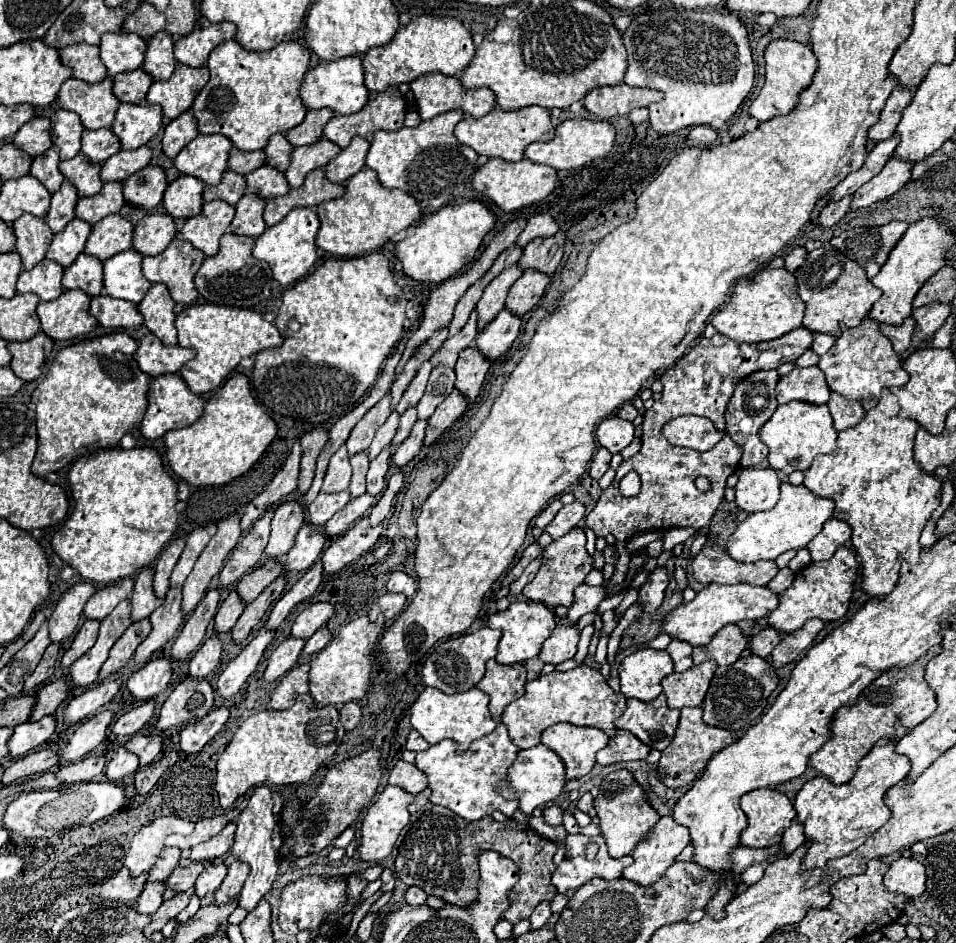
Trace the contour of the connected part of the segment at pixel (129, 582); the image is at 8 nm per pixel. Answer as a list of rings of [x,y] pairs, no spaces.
[[[123,578],[113,584],[97,588],[97,592],[85,604],[85,616],[89,620],[103,620],[111,614],[111,610],[133,592],[133,578]]]

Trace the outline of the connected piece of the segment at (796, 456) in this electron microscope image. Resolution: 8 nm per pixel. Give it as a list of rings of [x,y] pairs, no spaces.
[[[791,400],[781,404],[769,422],[759,432],[761,440],[769,446],[769,464],[771,468],[791,474],[795,470],[807,470],[811,462],[821,454],[835,452],[835,436],[837,430],[833,428],[831,412],[825,404],[809,404],[803,400]]]

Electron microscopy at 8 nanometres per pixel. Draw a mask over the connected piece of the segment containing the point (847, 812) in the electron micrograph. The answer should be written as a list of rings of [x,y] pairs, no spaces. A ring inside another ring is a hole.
[[[877,742],[873,752],[865,756],[857,776],[847,784],[833,784],[825,776],[811,778],[797,794],[797,820],[805,826],[805,836],[813,840],[807,856],[803,860],[803,870],[825,864],[829,858],[845,856],[859,848],[871,834],[875,834],[881,824],[891,818],[891,810],[885,804],[885,792],[903,780],[911,772],[911,760],[895,752],[897,742]]]

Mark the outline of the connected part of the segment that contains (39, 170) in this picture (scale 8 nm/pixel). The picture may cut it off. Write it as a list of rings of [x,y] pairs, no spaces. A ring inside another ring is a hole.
[[[51,146],[45,154],[37,156],[31,164],[31,176],[35,176],[51,194],[57,192],[63,184],[63,176],[59,172],[59,148]]]

